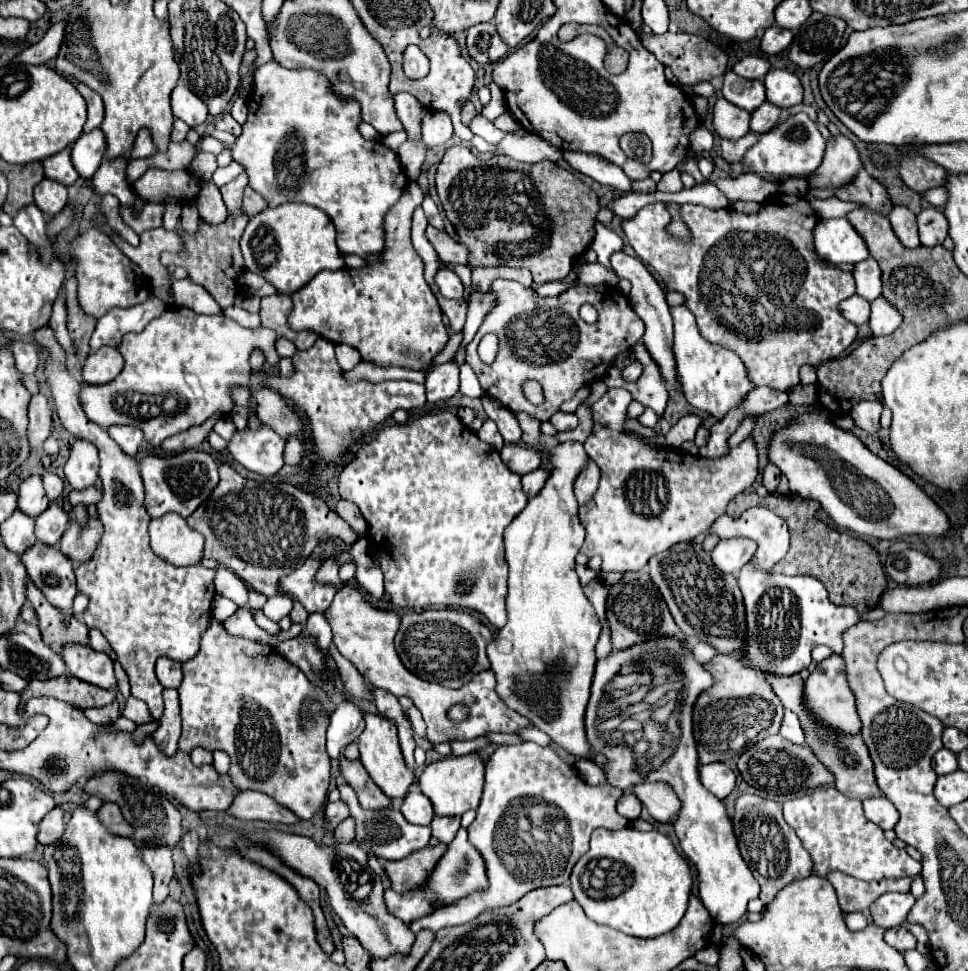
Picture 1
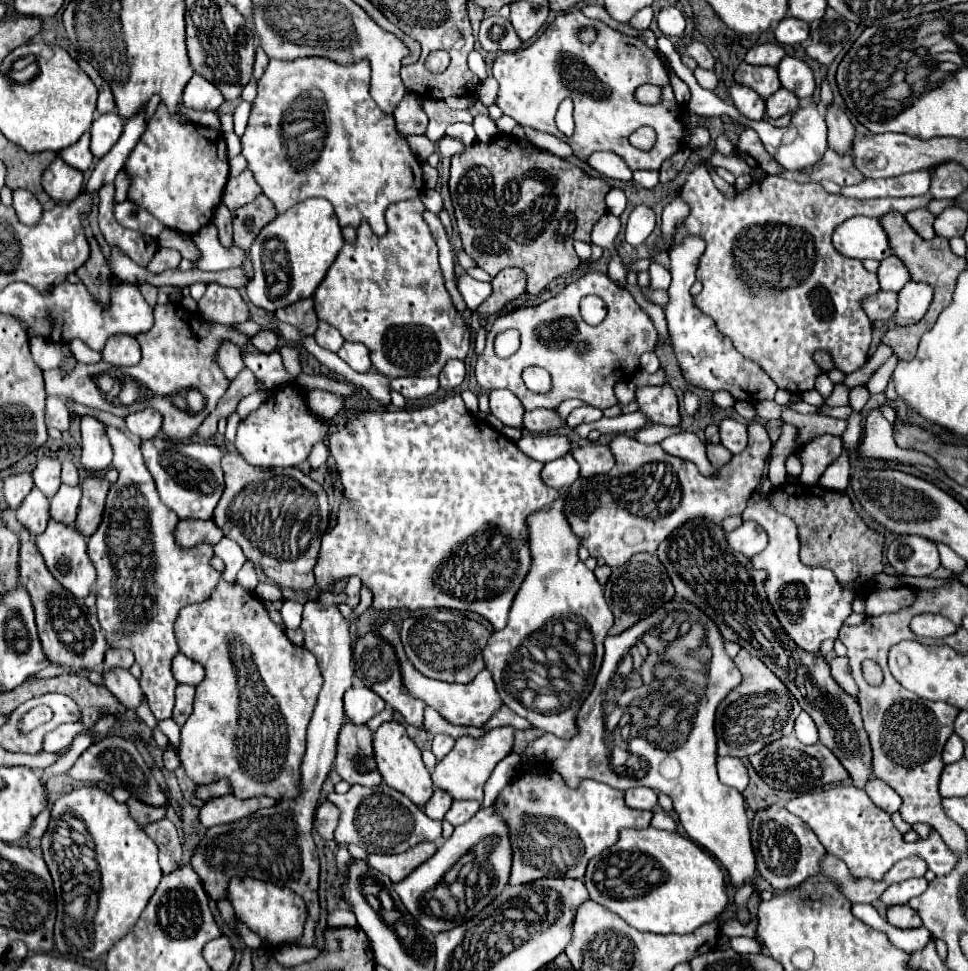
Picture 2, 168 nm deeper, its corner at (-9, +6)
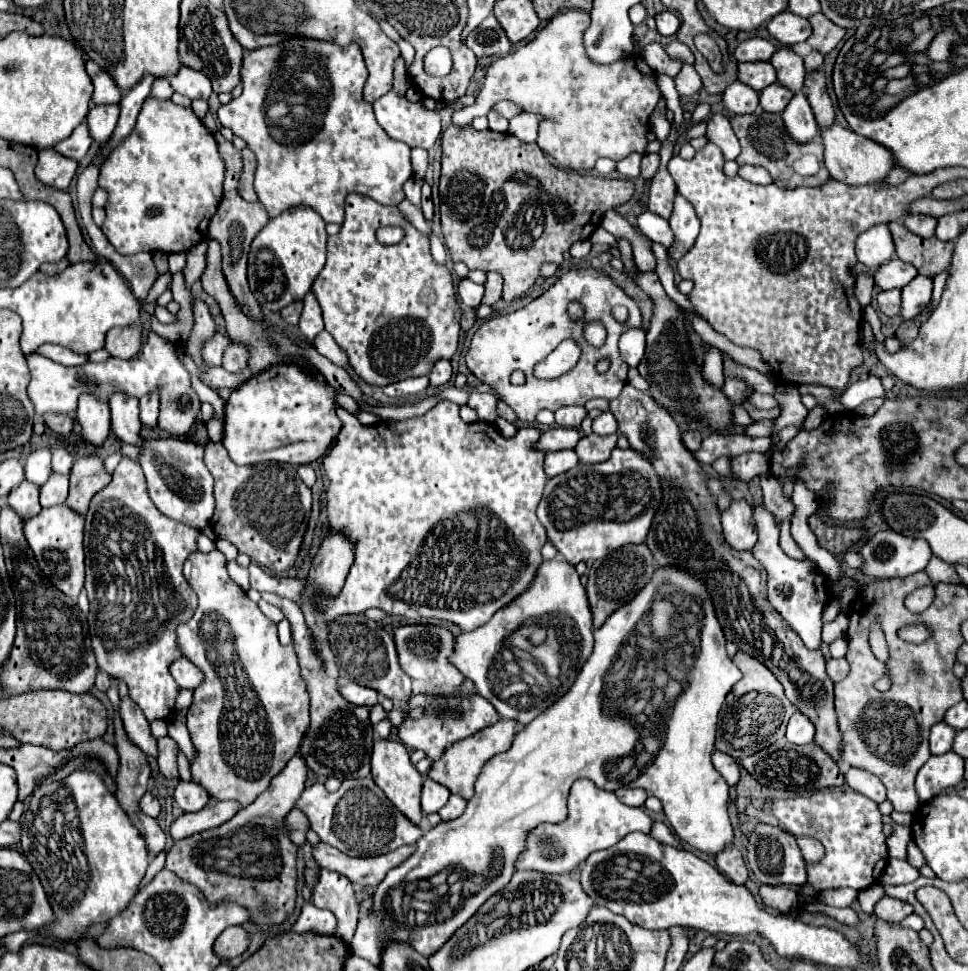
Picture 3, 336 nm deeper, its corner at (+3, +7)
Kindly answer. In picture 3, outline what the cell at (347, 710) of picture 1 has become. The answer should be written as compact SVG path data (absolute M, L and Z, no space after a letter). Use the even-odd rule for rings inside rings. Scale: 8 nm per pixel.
M353 682L341 686L339 694L353 706L373 706L379 702L379 694L375 694L375 690L367 690L365 686Z

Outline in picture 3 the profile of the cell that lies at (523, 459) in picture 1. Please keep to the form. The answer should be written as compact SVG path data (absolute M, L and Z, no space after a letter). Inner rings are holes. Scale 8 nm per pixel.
M549 428L541 432L539 440L535 442L535 450L547 454L547 452L557 452L557 450L571 450L575 448L575 442L579 442L579 432L577 430L567 430L567 428Z

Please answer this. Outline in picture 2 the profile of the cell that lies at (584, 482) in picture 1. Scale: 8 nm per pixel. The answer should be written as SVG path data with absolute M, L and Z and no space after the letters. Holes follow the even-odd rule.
M589 443L585 447L577 447L571 451L577 463L581 465L581 475L583 477L593 477L599 473L611 471L615 465L615 457L611 455L611 449L603 443Z

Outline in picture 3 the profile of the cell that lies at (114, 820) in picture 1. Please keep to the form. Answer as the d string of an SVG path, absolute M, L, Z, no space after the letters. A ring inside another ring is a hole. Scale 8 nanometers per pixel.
M147 792L147 794L141 798L139 808L141 808L141 812L145 812L147 816L153 816L153 818L157 818L159 812L161 812L161 808L159 808L159 800L157 800L151 792Z

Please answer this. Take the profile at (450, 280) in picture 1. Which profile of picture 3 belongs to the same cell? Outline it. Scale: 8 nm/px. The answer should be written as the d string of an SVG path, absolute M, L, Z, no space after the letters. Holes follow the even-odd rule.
M459 280L457 284L457 298L461 304L469 306L469 308L477 308L481 304L481 298L483 298L483 286L481 284L475 284L471 280Z

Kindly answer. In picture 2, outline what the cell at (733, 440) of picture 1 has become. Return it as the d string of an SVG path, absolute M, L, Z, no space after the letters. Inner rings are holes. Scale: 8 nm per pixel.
M689 235L669 251L669 265L671 265L669 271L671 271L673 281L669 287L671 301L665 307L665 315L669 323L673 349L681 363L683 375L691 385L697 385L709 391L729 391L737 401L747 401L751 405L765 401L765 399L773 399L777 391L775 381L757 363L743 357L733 347L733 343L725 335L719 333L719 329L715 327L715 321L693 305L693 297L689 289L695 283L695 269L697 269L697 261L703 255L703 251L705 251L703 239L689 237Z

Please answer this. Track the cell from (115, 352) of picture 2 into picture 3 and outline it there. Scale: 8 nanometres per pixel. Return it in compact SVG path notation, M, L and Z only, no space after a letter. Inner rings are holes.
M137 326L111 328L105 336L105 350L113 358L131 360L143 346L143 330Z

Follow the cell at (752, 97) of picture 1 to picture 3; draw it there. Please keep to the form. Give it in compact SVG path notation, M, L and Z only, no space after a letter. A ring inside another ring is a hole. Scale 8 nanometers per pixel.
M739 62L737 78L739 82L747 84L749 88L757 92L761 92L765 86L771 86L777 80L775 70L769 62Z

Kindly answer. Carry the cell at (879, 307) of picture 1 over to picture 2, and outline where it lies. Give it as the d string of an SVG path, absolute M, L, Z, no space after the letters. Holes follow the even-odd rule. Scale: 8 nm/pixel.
M909 281L899 291L899 309L895 313L897 325L911 325L923 319L933 299L933 287L929 283Z

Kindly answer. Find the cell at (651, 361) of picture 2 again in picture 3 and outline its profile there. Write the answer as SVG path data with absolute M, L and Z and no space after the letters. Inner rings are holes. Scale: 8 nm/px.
M627 330L619 340L619 352L629 366L639 366L645 354L645 330Z

